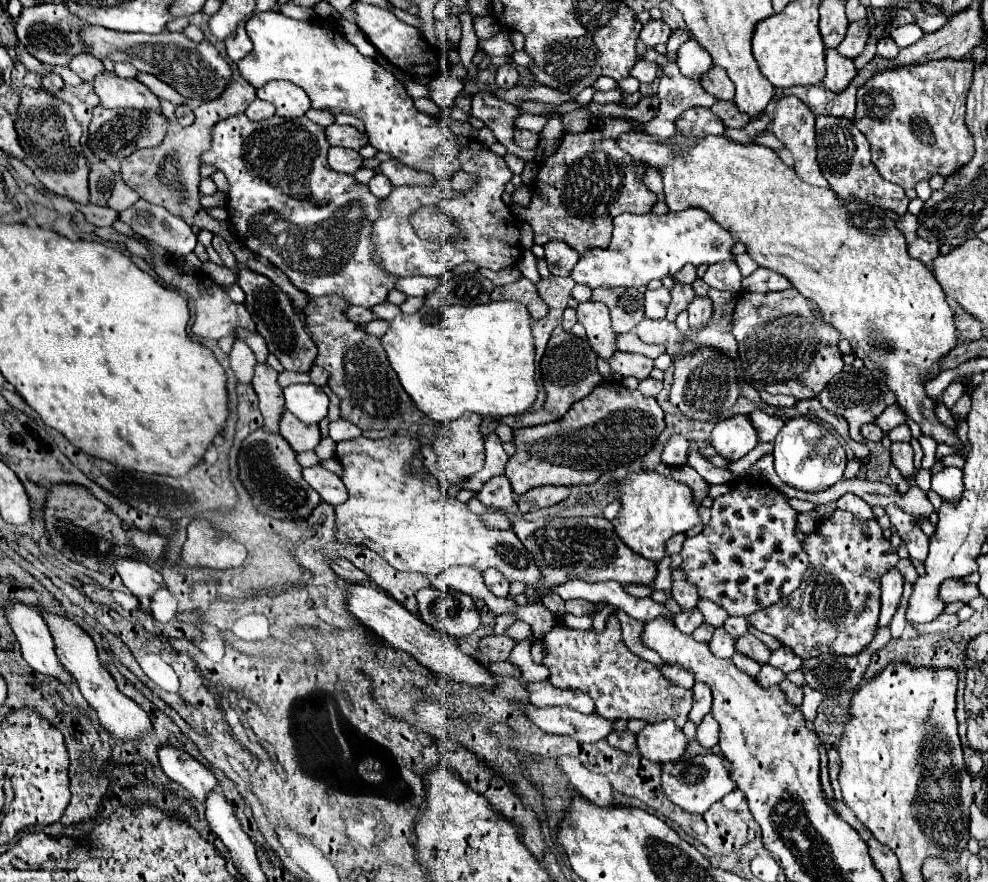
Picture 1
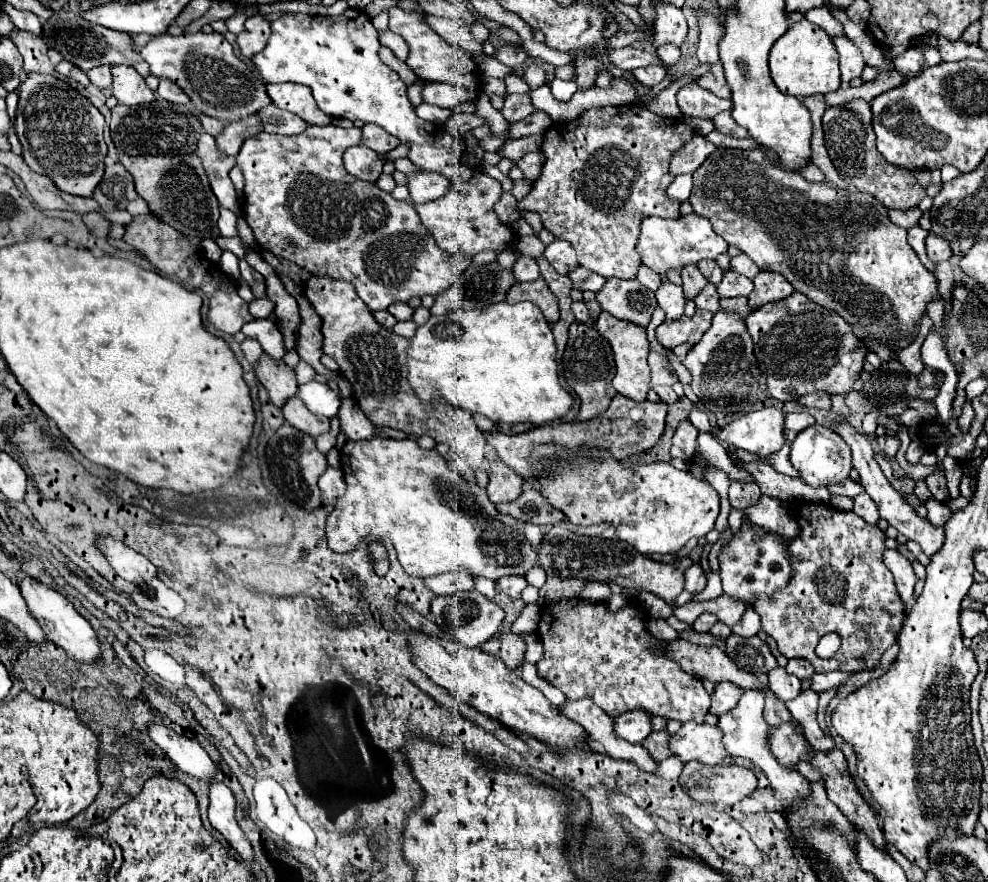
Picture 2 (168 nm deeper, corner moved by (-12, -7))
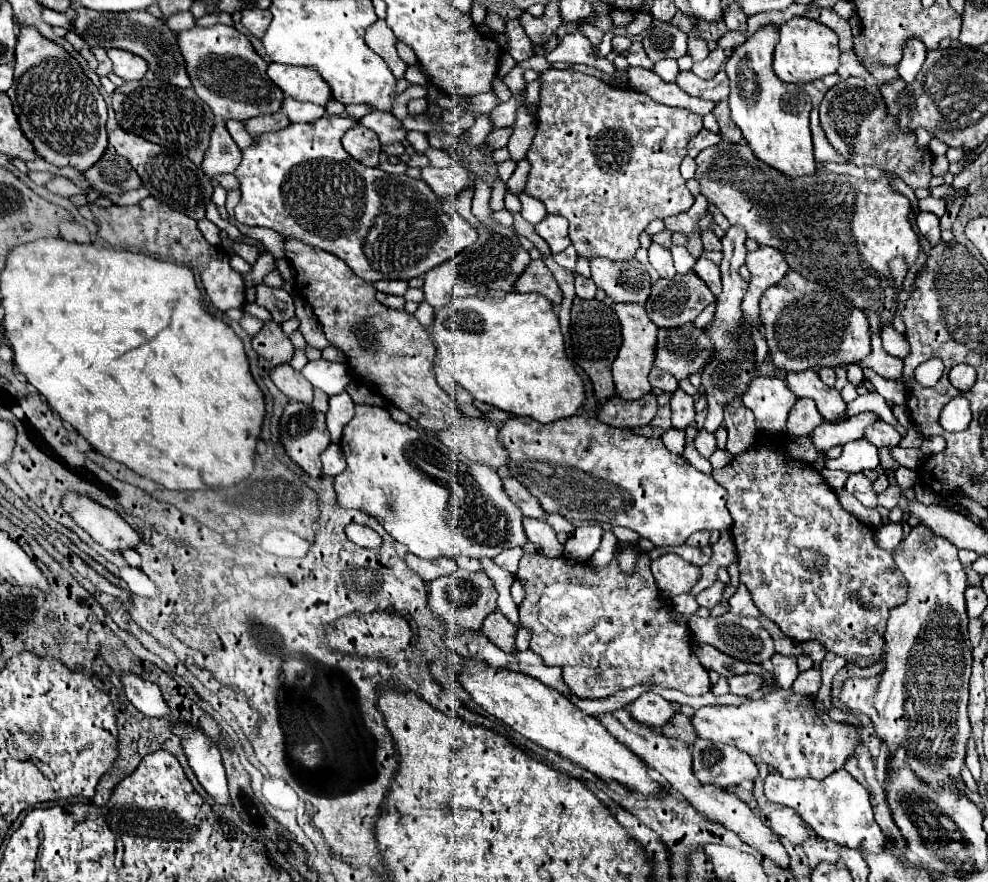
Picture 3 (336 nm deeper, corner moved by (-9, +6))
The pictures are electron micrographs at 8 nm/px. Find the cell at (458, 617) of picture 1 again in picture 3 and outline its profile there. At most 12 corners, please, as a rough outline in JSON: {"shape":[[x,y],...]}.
{"shape":[[459,568],[429,584],[427,606],[447,624],[479,630],[495,610],[485,572]]}

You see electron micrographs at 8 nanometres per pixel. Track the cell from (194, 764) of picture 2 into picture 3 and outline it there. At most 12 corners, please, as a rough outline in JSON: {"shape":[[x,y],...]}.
{"shape":[[123,674],[129,702],[147,718],[167,718],[159,686]]}

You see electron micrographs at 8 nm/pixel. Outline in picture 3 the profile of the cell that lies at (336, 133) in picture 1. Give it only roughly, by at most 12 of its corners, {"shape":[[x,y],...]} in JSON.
{"shape":[[389,112],[359,120],[381,144],[403,142],[407,130]]}

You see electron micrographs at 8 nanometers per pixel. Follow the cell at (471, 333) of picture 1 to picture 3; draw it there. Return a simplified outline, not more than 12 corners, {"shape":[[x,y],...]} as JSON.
{"shape":[[541,294],[435,310],[439,364],[475,400],[543,424],[583,380]]}

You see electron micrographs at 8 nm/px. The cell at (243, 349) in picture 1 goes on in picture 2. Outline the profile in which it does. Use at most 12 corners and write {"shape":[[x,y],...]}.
{"shape":[[250,337],[242,341],[242,351],[250,363],[262,355],[260,343]]}

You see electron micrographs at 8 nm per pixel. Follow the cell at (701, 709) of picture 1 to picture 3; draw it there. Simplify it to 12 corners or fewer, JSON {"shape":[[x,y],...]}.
{"shape":[[755,674],[727,678],[729,692],[749,696],[761,686]]}

